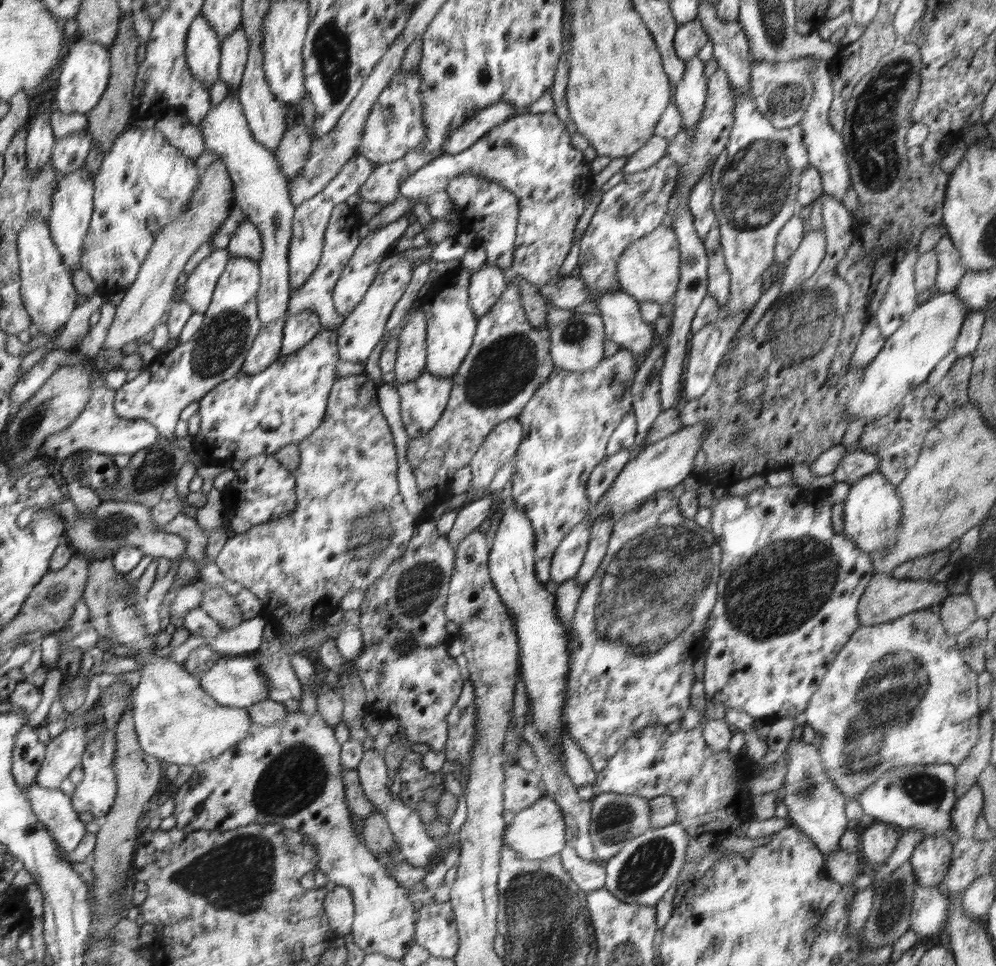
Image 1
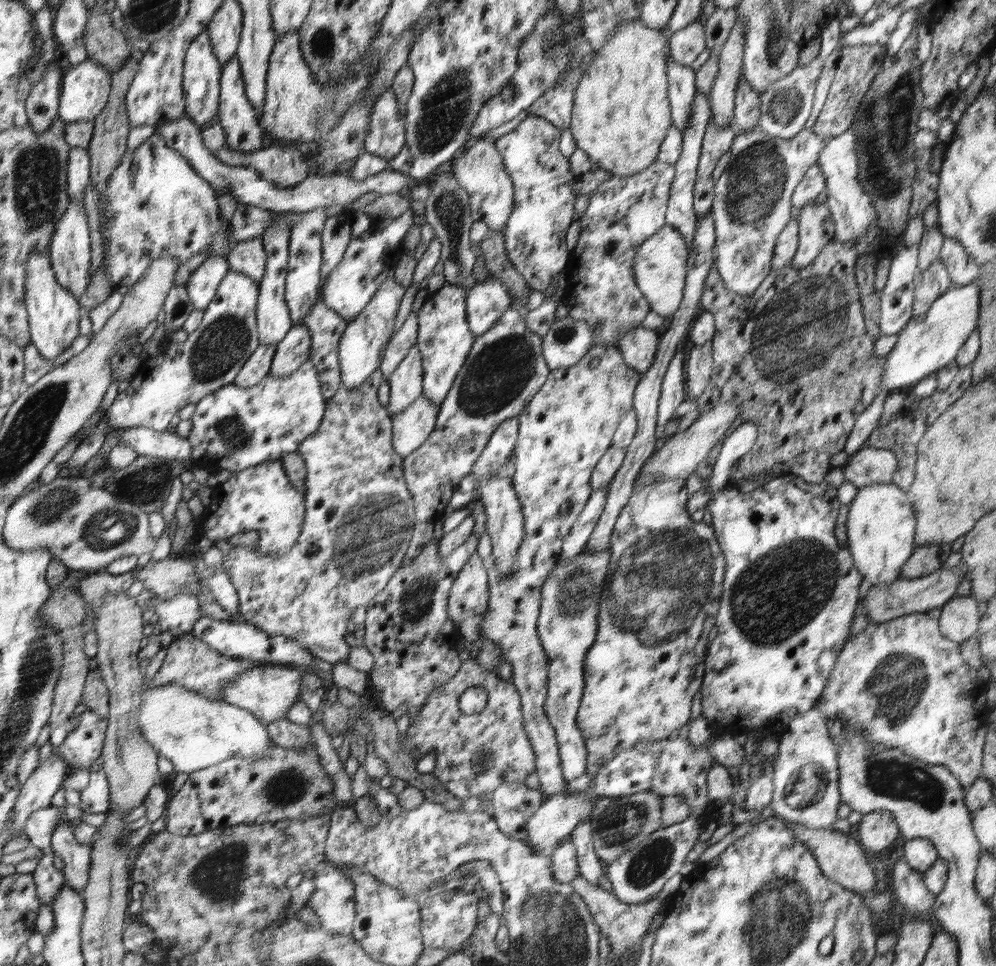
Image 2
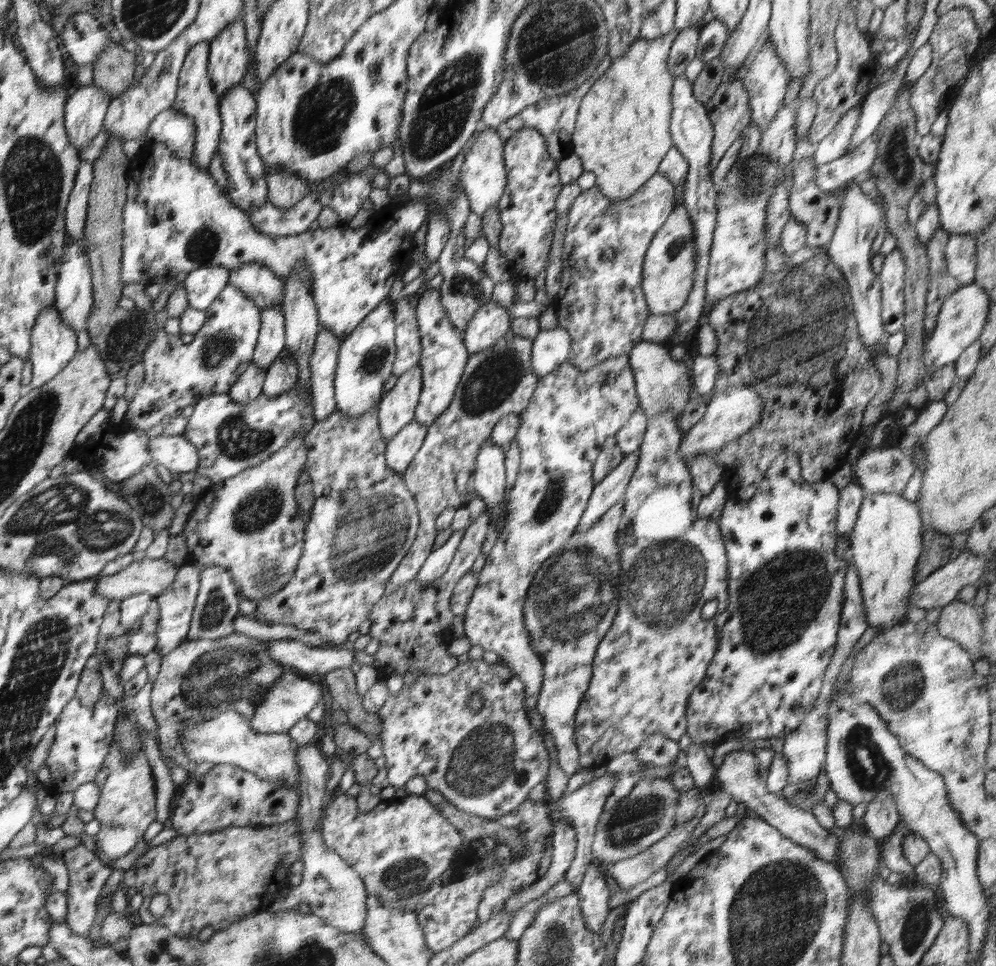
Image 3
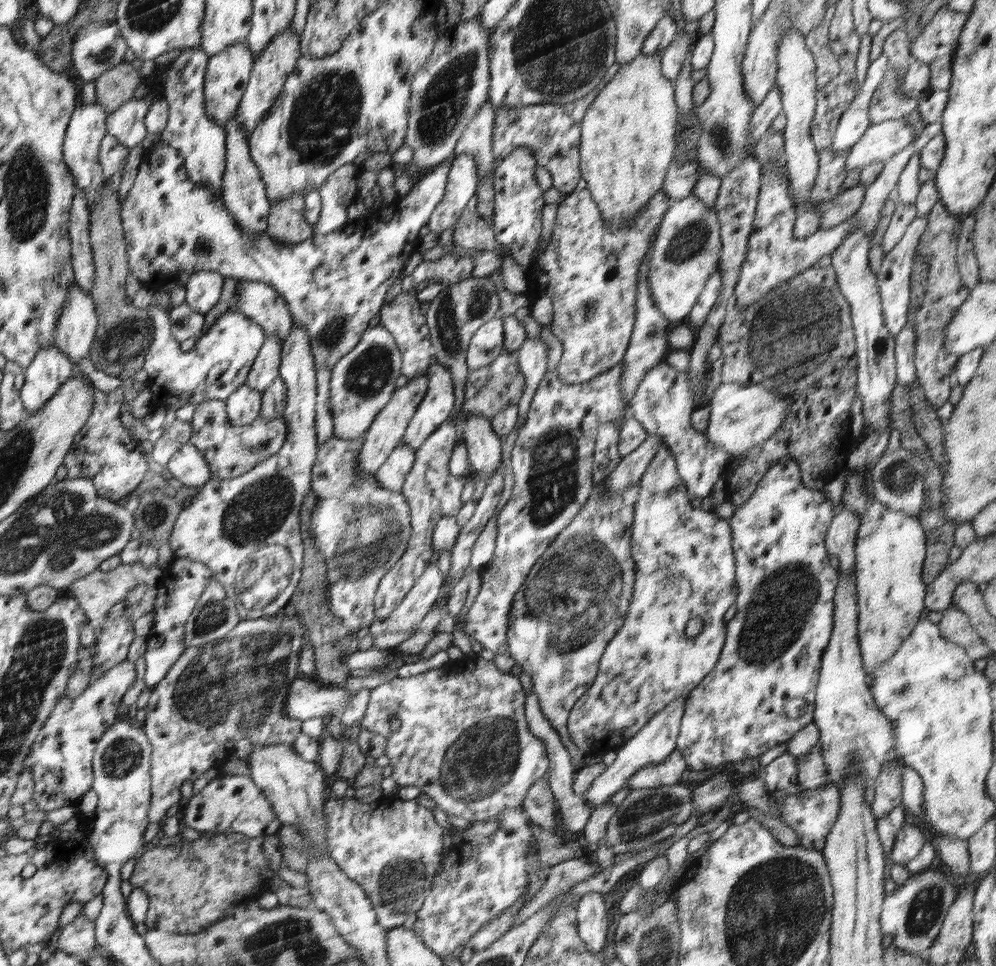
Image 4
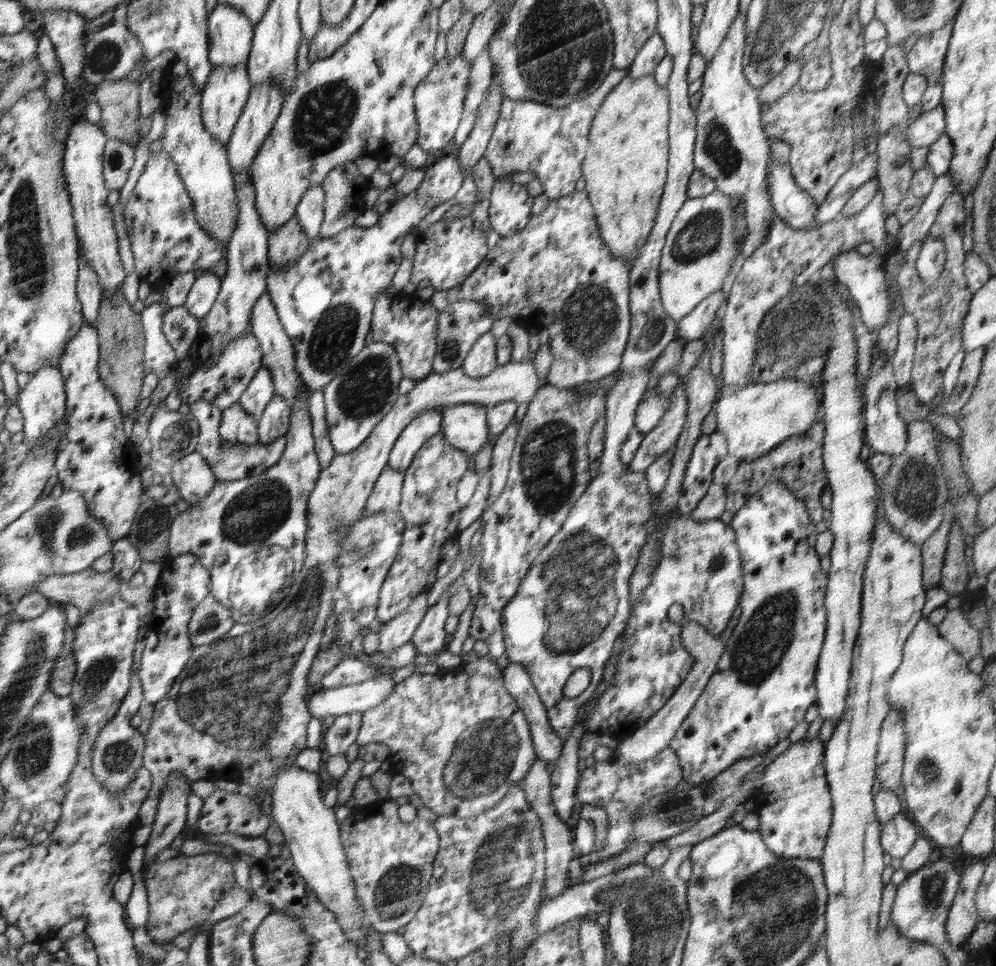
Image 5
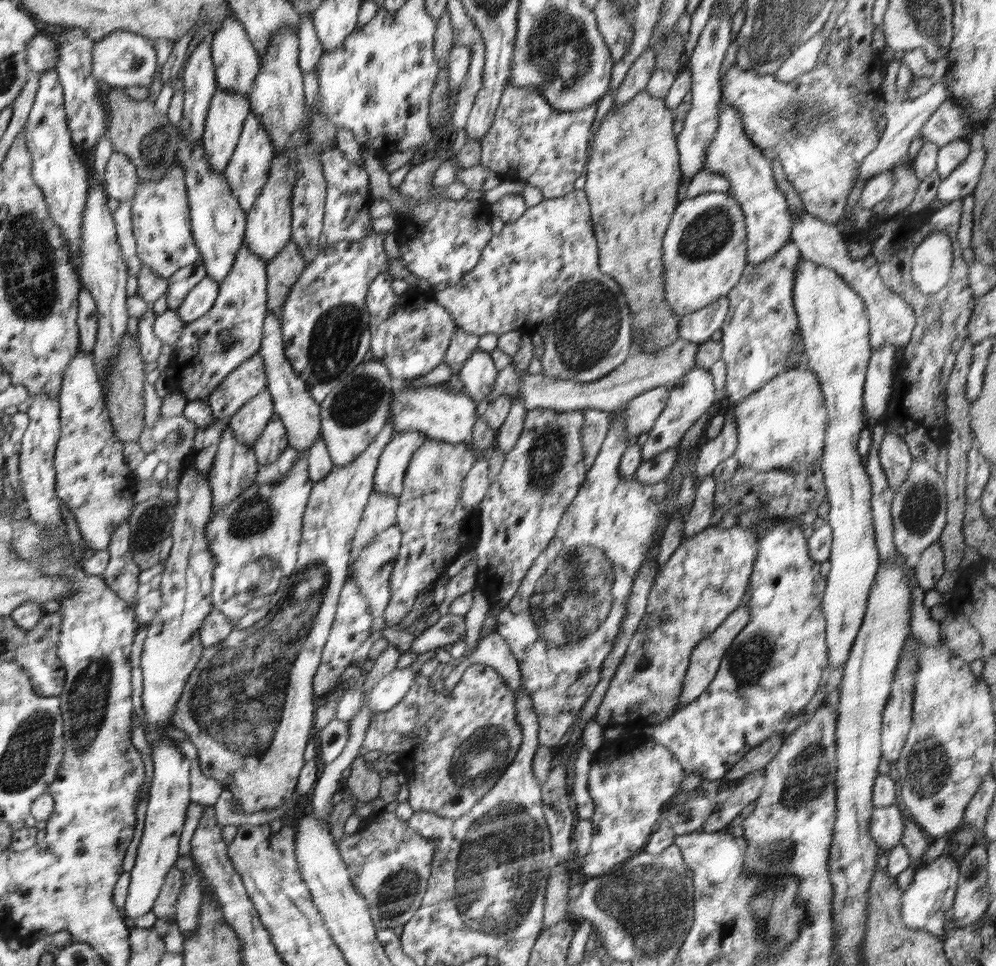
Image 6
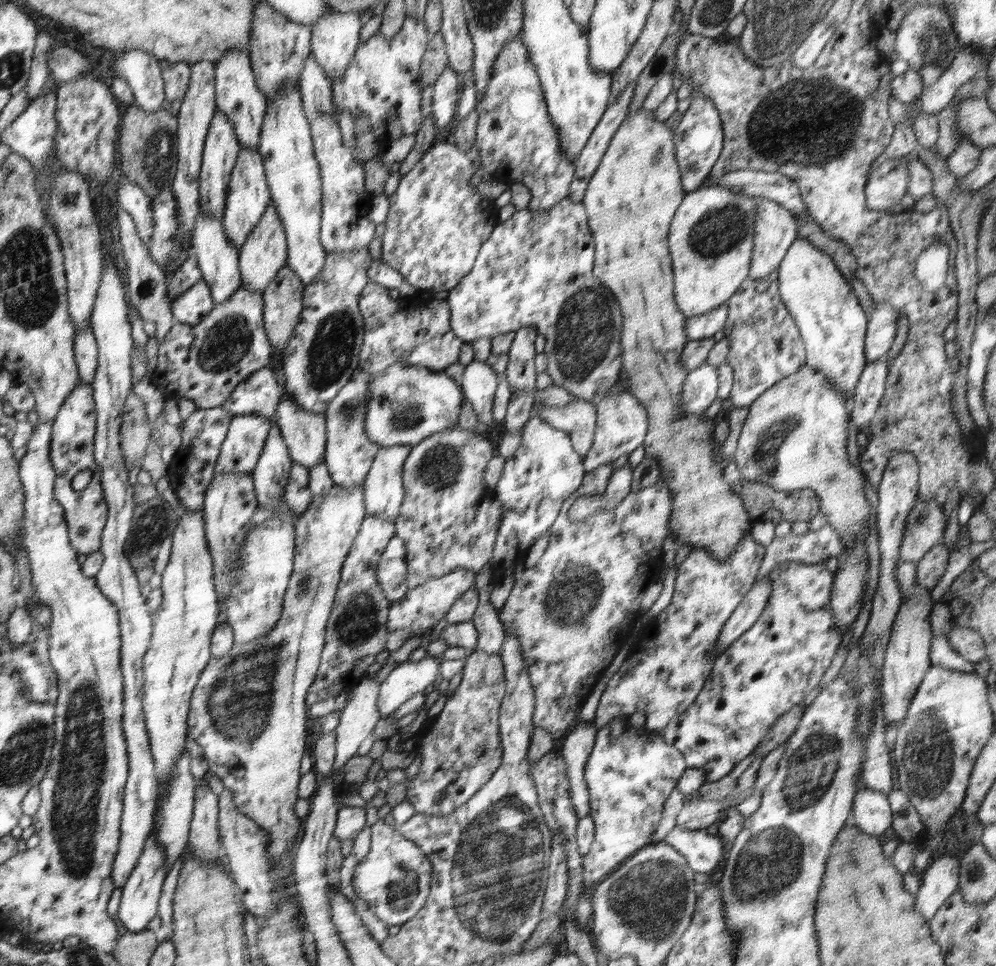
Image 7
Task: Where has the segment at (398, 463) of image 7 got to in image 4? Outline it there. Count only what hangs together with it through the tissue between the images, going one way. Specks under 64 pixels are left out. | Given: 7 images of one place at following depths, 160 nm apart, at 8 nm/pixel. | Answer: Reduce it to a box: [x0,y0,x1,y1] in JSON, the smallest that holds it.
[404,356,454,450]

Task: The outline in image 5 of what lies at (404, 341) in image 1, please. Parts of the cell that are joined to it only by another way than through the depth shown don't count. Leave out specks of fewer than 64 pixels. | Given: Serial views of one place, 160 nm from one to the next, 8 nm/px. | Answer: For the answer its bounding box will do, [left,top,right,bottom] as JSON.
[142,361,548,826]

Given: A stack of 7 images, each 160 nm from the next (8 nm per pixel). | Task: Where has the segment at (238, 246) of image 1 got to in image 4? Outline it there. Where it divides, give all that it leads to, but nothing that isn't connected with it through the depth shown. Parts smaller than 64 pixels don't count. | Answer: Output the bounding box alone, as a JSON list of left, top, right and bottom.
[236,281,294,346]

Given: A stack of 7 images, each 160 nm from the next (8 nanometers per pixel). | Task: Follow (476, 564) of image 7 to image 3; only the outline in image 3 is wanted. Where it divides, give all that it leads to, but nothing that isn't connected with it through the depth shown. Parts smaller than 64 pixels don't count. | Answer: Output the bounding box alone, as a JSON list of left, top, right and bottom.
[383,331,540,597]

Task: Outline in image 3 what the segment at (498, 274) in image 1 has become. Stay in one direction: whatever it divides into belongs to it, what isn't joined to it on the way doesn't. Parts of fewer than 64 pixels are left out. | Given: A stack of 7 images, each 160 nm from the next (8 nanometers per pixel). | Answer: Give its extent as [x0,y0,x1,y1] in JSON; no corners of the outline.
[463,299,510,356]

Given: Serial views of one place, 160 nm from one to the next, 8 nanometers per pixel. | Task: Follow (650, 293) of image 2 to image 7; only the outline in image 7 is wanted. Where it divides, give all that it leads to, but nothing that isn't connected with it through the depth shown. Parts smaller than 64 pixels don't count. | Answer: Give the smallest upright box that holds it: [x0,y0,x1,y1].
[669,186,755,318]

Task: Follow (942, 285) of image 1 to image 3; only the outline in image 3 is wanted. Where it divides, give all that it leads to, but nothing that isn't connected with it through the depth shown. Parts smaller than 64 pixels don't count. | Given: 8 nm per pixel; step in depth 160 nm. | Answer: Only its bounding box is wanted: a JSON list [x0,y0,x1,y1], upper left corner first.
[944,233,977,286]

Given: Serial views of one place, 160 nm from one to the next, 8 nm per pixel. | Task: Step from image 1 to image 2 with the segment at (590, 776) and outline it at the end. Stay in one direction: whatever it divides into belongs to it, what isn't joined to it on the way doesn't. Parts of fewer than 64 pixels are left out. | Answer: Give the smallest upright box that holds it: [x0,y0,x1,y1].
[537,549,611,780]

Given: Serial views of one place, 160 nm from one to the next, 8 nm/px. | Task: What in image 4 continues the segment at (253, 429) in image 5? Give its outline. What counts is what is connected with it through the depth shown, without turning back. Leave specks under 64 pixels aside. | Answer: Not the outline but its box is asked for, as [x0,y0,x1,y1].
[225,384,262,426]

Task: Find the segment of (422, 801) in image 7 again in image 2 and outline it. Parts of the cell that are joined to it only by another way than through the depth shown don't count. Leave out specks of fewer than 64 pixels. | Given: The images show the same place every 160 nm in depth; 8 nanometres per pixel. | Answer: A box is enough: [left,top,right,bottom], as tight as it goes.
[400,659,536,799]

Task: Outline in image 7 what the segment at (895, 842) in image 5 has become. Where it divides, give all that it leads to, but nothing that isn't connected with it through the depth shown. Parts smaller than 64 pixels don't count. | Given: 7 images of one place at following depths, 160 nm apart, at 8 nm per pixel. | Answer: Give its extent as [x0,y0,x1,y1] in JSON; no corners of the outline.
[849,786,893,839]

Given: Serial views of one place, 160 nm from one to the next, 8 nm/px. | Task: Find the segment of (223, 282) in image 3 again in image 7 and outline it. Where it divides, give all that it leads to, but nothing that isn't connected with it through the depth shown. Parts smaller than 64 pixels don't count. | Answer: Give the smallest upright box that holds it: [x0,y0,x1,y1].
[171,279,214,325]

